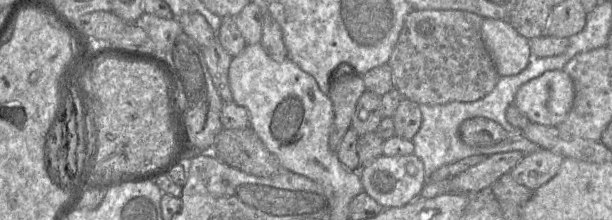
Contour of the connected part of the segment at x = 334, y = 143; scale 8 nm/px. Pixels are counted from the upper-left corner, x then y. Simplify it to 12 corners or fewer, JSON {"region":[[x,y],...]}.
{"region":[[350,65],[334,69],[328,95],[335,153],[364,91]]}

